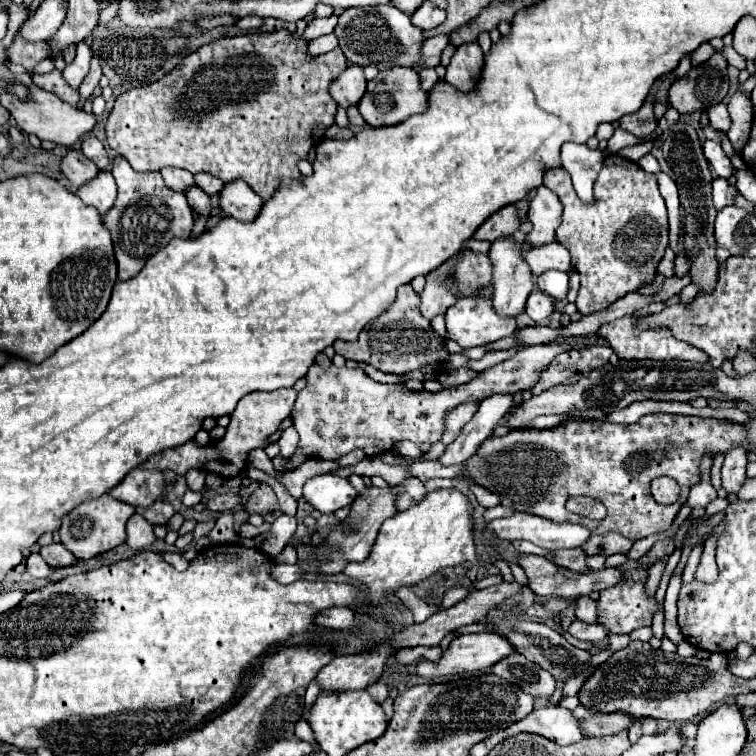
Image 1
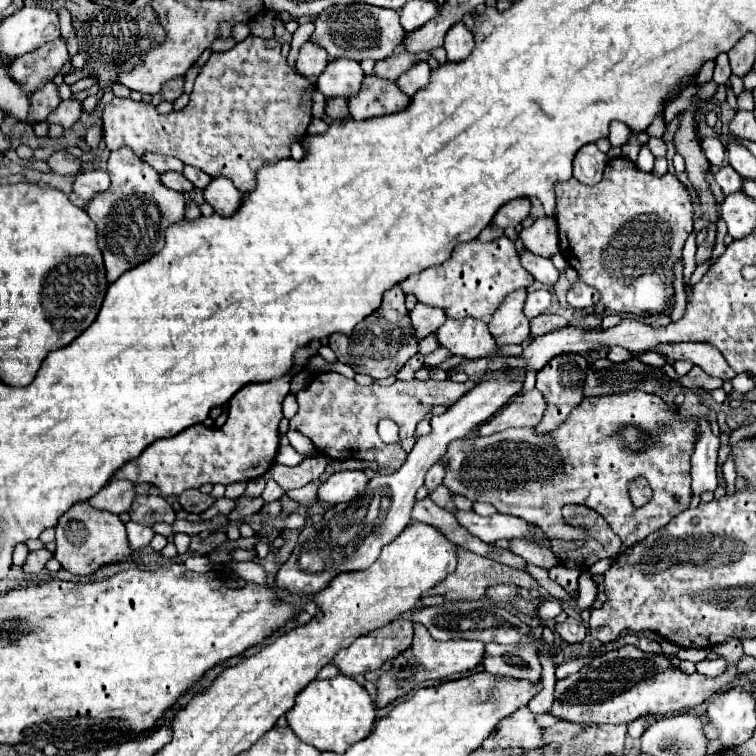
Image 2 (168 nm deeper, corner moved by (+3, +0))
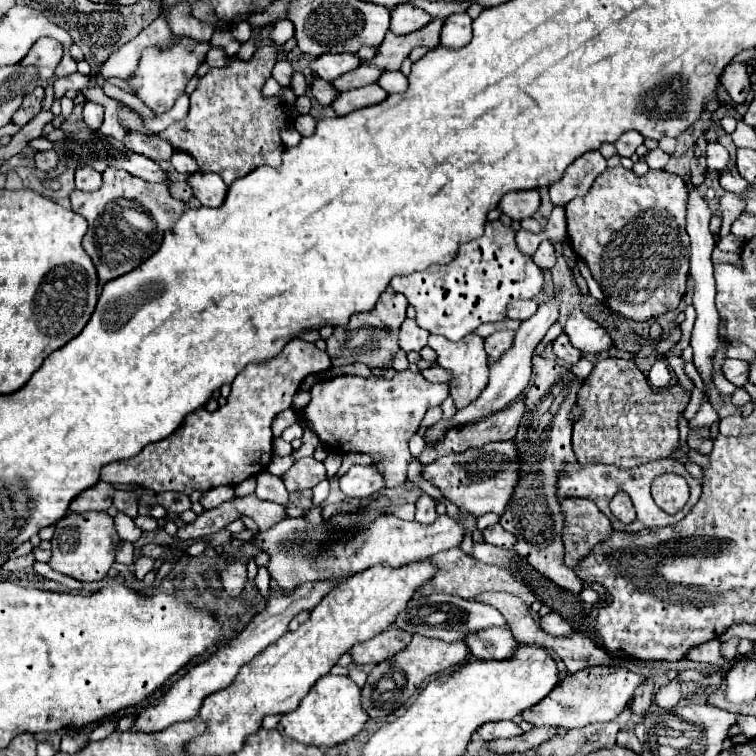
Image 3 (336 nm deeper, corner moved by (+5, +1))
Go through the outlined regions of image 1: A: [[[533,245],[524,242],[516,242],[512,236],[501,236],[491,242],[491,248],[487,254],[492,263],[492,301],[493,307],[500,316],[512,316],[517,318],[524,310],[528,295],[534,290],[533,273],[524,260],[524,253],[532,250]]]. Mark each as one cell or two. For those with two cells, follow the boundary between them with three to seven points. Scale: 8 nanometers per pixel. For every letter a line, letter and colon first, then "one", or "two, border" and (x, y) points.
A: one

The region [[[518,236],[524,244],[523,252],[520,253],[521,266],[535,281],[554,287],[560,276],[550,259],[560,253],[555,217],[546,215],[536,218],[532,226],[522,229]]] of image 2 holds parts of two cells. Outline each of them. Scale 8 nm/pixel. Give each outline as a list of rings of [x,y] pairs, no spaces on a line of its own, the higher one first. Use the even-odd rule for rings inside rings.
[[[548,215],[536,218],[531,227],[524,228],[518,235],[523,241],[524,249],[543,258],[552,258],[560,253],[558,227],[555,217]]]
[[[523,249],[520,253],[521,266],[525,267],[529,275],[532,275],[534,280],[554,287],[557,283],[560,273],[553,265],[553,261],[549,258],[537,256],[527,249]]]

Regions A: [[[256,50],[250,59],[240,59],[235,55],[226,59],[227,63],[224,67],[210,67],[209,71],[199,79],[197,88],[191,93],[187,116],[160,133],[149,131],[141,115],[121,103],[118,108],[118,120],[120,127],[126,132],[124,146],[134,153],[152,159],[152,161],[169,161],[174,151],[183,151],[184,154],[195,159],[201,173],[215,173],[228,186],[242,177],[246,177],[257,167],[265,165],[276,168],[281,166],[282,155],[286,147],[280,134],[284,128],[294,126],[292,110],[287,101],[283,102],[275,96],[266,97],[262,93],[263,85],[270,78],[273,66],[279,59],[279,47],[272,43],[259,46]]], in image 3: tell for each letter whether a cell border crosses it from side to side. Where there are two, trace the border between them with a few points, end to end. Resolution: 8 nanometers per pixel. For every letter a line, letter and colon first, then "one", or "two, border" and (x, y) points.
A: two, border (126, 132), (136, 130), (147, 134), (154, 134), (168, 143), (174, 150)

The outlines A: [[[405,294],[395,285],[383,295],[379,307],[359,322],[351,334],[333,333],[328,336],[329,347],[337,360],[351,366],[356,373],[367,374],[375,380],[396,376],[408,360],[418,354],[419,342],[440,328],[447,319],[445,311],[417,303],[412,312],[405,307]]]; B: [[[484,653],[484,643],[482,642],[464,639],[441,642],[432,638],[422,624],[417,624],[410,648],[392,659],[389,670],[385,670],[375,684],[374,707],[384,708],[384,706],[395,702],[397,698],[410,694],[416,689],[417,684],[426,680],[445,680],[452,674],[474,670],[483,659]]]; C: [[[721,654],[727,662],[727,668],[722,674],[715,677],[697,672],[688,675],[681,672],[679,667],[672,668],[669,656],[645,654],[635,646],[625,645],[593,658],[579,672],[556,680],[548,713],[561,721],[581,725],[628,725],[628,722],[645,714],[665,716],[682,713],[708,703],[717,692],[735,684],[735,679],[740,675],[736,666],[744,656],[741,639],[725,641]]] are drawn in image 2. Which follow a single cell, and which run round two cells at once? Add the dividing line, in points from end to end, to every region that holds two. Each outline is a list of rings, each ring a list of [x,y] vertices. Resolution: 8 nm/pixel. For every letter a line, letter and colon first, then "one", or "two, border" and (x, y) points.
A: two, border (410, 312), (410, 325), (418, 343)
B: one
C: one

